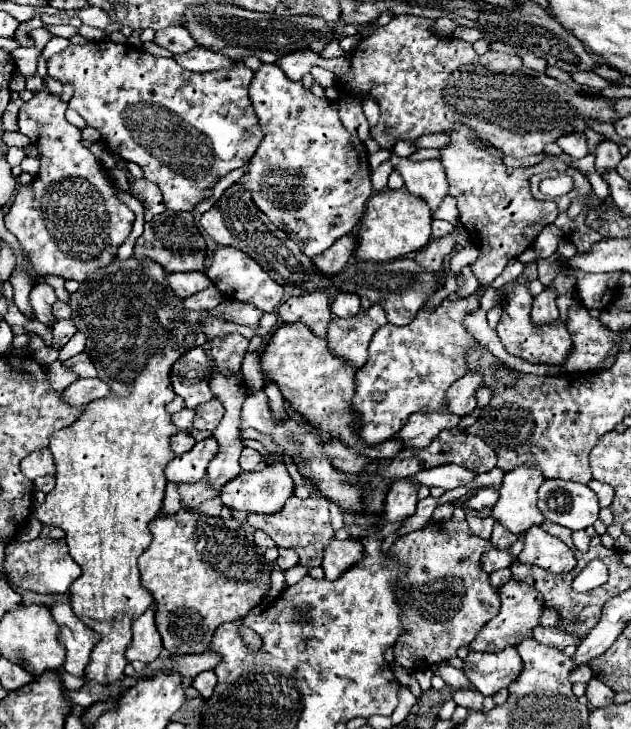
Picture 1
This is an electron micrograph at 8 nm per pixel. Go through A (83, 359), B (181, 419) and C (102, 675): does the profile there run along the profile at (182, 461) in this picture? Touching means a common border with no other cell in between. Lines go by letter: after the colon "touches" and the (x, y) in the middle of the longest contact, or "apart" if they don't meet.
A: apart
B: apart
C: touches (165, 468)

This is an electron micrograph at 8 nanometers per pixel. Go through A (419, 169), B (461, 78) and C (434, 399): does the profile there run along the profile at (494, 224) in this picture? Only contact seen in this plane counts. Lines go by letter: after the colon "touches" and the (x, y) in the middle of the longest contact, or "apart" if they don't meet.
A: touches (445, 175)
B: touches (472, 132)
C: touches (499, 274)

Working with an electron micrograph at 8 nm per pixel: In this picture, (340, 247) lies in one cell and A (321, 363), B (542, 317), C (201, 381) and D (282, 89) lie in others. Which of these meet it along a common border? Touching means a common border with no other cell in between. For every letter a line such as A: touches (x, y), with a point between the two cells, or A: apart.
A: apart
B: apart
C: apart
D: touches (333, 243)

